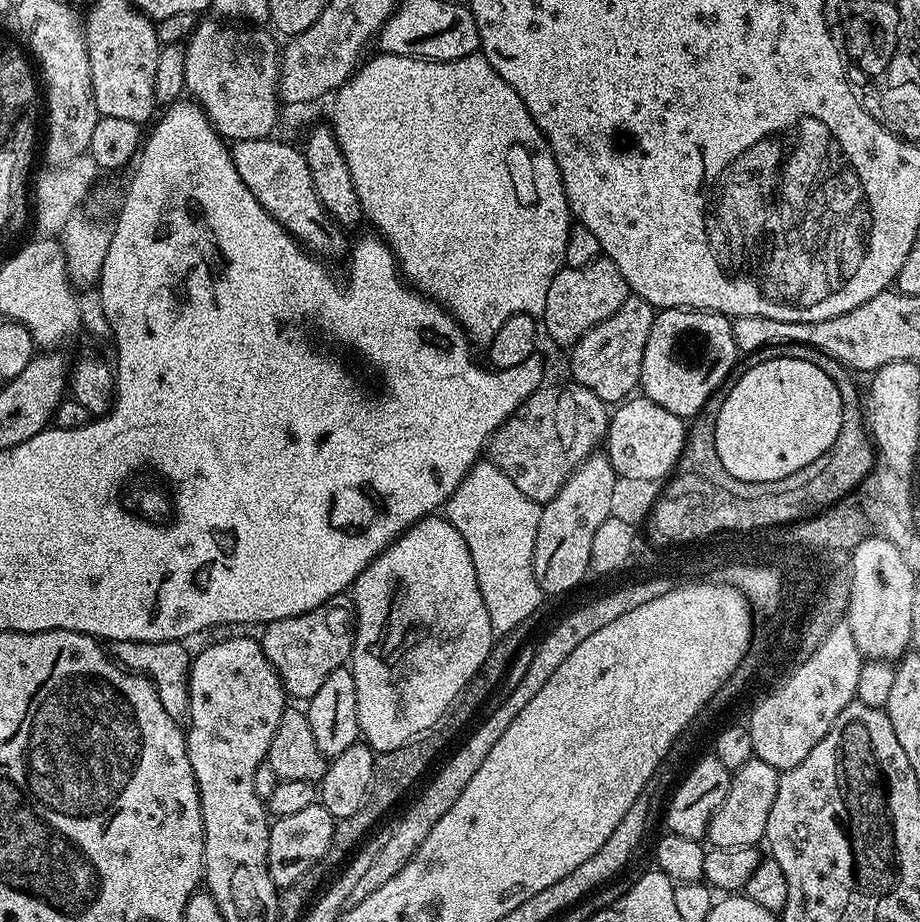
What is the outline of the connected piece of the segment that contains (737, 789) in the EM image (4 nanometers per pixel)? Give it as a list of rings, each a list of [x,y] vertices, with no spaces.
[[[755,758],[735,769],[728,781],[726,798],[722,798],[722,806],[718,806],[708,819],[707,843],[713,848],[750,848],[759,845],[764,840],[766,818],[770,818],[770,806],[774,806],[779,781],[778,769]]]

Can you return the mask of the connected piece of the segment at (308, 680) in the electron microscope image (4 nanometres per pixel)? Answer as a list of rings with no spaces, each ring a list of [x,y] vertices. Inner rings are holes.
[[[341,594],[322,602],[312,612],[303,612],[290,618],[263,625],[258,639],[266,658],[274,666],[284,683],[289,697],[297,696],[301,702],[312,699],[334,670],[345,667],[356,640],[356,610],[351,595]]]

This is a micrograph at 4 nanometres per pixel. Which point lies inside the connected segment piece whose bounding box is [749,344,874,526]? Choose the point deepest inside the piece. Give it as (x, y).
(836, 475)

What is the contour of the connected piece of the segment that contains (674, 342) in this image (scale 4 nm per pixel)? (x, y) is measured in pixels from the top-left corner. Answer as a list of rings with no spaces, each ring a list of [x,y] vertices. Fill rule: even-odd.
[[[665,308],[652,317],[646,350],[642,354],[639,387],[662,410],[681,418],[700,412],[713,391],[733,375],[738,349],[732,333],[732,320],[718,312]]]

